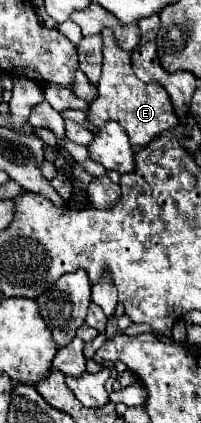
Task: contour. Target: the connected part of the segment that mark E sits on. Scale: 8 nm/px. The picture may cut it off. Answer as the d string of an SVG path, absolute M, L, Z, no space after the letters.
M105 28L101 36L103 36L103 74L97 84L99 96L91 102L87 118L97 128L103 128L109 120L115 120L125 128L133 146L147 146L161 132L169 132L171 128L175 128L179 124L179 116L175 114L171 98L167 90L163 90L163 86L145 84L133 74L131 52L123 52L115 44L111 30Z

